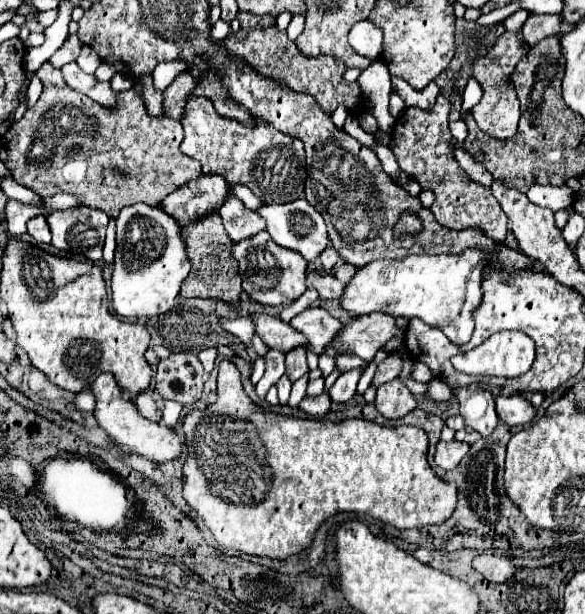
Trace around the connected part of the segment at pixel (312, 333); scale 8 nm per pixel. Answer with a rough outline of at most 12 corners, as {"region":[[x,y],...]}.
{"region":[[320,307],[290,325],[308,337],[316,355],[334,341],[342,323]]}

